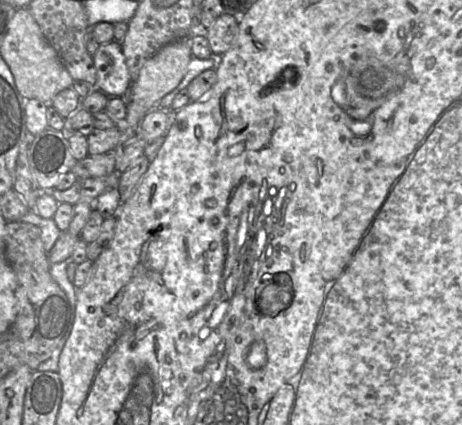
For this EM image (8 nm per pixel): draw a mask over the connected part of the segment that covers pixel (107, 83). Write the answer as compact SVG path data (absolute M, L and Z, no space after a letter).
M115 40L100 44L93 55L93 61L97 71L95 88L109 98L126 97L131 86L131 77L121 44Z

